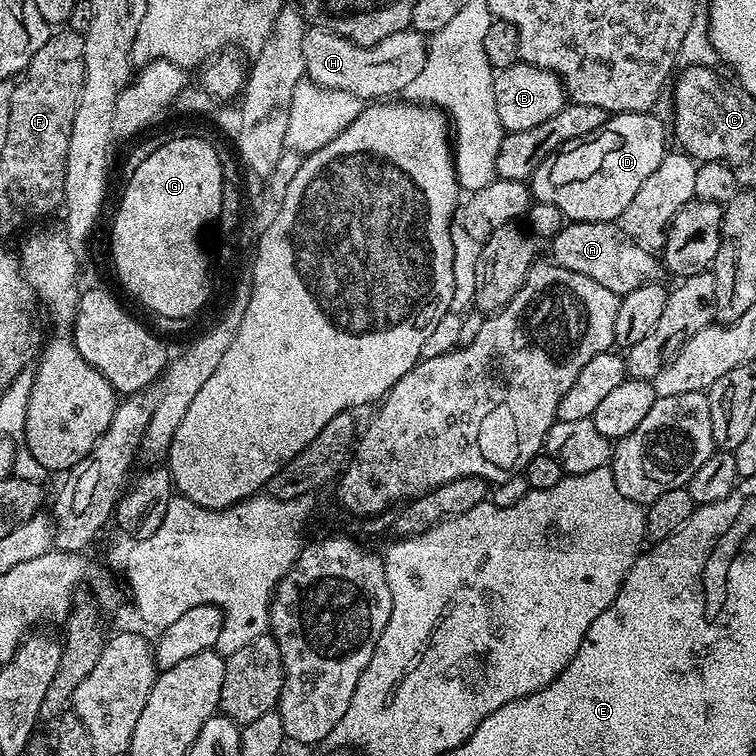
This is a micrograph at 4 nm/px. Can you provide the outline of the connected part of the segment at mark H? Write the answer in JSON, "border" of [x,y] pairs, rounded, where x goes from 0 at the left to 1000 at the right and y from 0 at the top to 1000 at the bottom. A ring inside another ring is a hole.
{"border":[[[407,34],[402,38],[402,54],[399,56],[399,71],[402,73],[402,83],[405,86],[405,101],[406,104],[414,106],[414,108],[422,114],[422,116],[435,116],[437,119],[463,119],[471,128],[483,135],[496,134],[499,130],[519,130],[519,127],[525,122],[525,124],[533,123],[534,116],[537,116],[542,108],[548,107],[548,103],[552,103],[553,98],[557,97],[560,87],[563,85],[565,69],[566,69],[566,57],[562,44],[553,42],[549,40],[536,40],[528,42],[526,45],[516,45],[516,50],[511,50],[505,56],[500,56],[492,63],[485,63],[478,58],[470,58],[463,56],[458,50],[452,50],[447,45],[442,45],[437,40],[430,37],[419,37],[417,34]]]}

